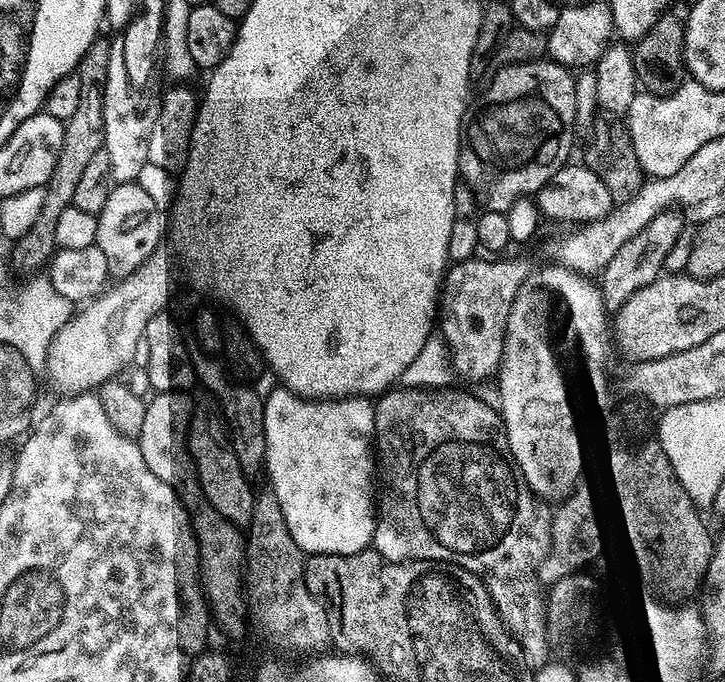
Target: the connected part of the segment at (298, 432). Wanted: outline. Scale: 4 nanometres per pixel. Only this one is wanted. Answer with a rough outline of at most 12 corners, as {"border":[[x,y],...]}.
{"border":[[276,386],[264,463],[306,554],[372,543],[374,404]]}

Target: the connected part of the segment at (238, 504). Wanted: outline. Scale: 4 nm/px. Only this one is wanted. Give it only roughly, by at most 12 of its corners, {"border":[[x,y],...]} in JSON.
{"border":[[197,411],[188,453],[204,496],[235,526],[254,488],[219,415]]}

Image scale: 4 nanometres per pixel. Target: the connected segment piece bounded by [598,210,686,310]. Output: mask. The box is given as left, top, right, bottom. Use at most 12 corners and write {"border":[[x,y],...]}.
{"border":[[669,210],[630,238],[598,280],[607,309],[664,272],[686,221]]}

